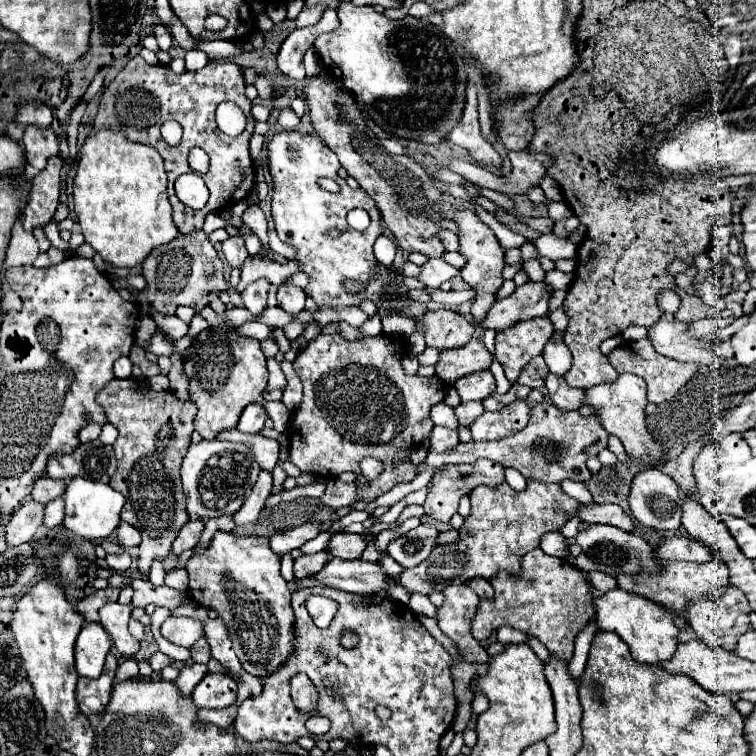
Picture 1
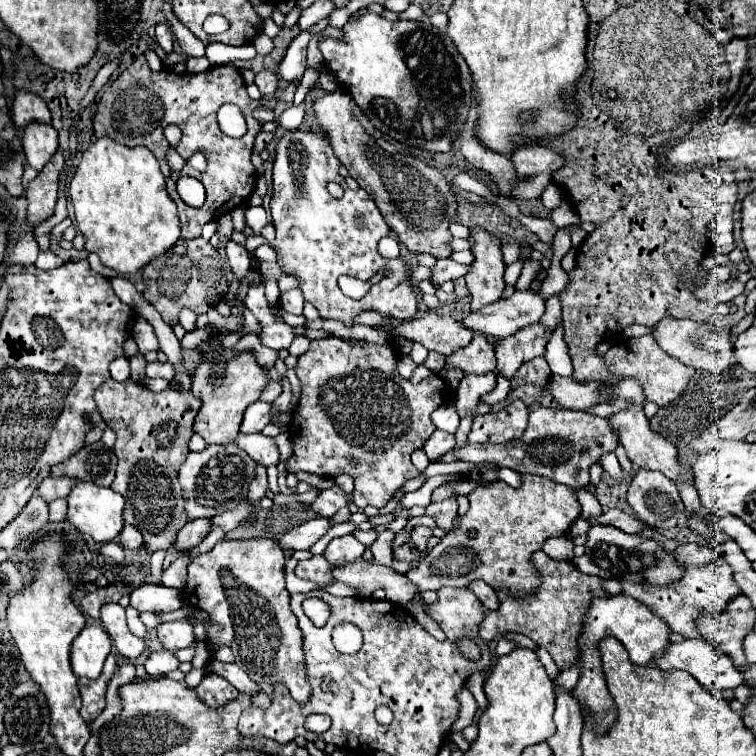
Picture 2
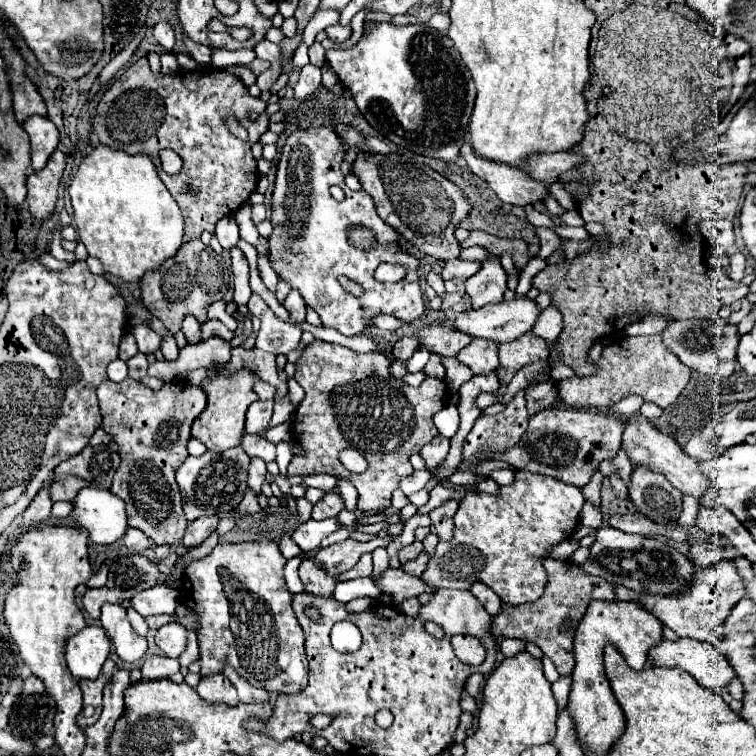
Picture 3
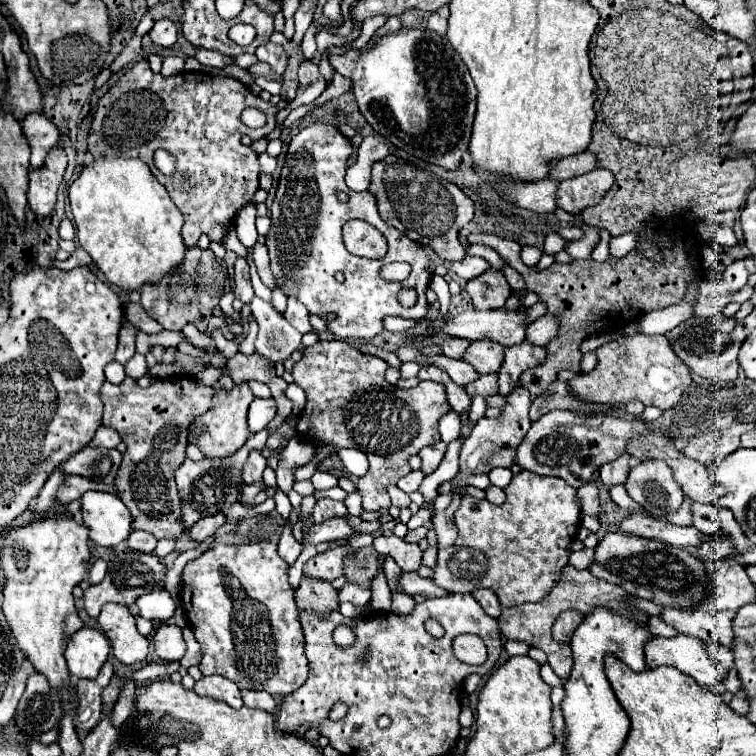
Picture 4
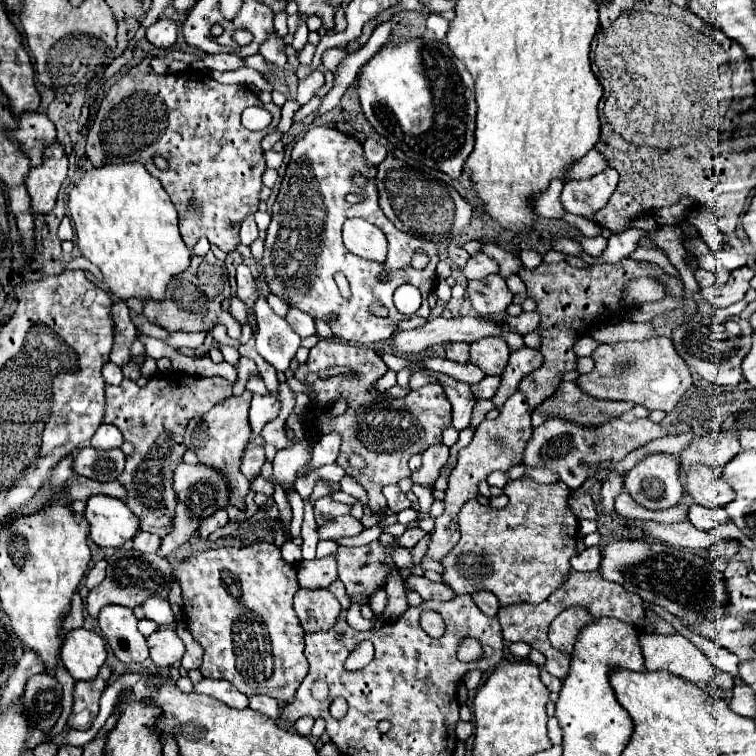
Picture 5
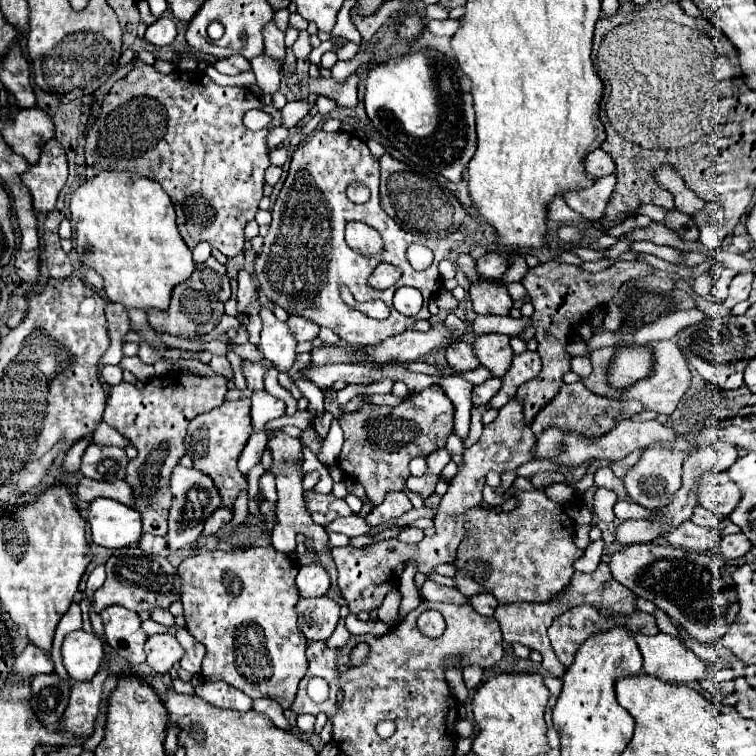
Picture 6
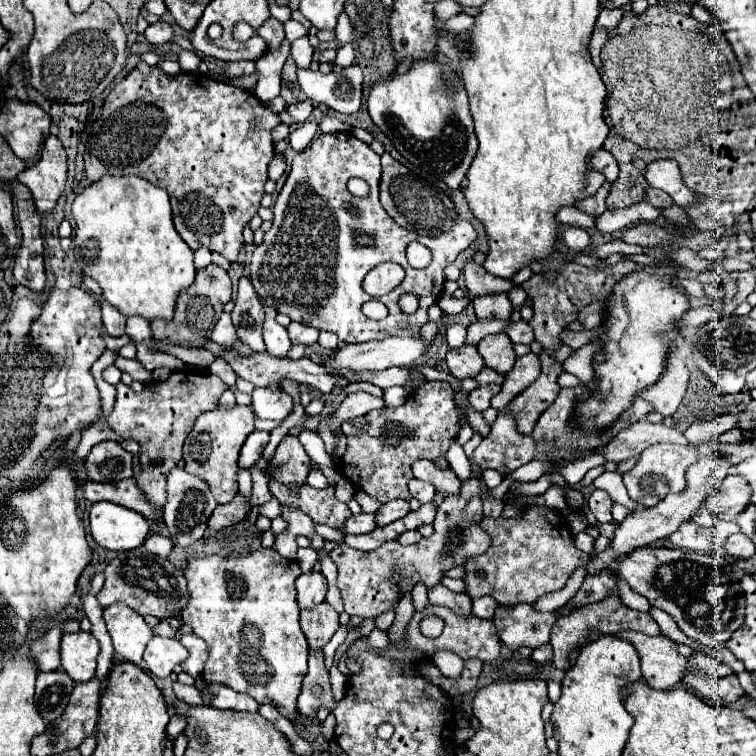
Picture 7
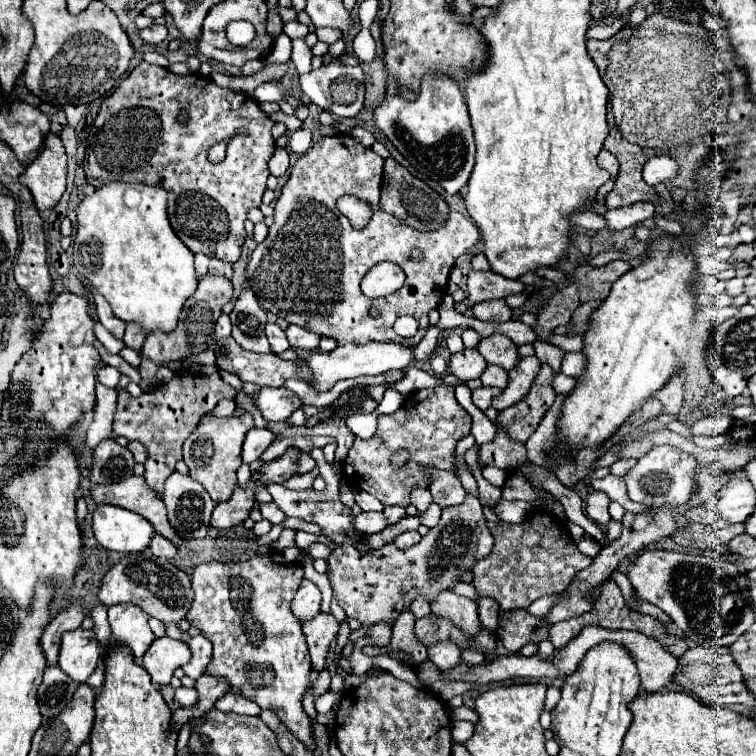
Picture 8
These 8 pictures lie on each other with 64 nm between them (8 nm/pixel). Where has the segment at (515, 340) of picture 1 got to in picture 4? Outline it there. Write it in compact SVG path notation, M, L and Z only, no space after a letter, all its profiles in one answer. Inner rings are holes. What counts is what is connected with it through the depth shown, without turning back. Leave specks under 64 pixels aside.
M526 340L518 346L506 348L506 358L504 358L504 364L498 372L498 376L500 376L498 394L508 396L518 386L522 372L526 372L528 368L534 368L542 362L544 362L544 350L540 346L528 344Z

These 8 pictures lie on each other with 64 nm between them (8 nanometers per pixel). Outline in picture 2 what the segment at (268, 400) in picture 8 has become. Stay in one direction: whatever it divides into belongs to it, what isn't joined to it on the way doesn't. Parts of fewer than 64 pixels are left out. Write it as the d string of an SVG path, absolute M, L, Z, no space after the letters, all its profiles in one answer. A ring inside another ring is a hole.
M258 400L248 406L240 432L262 432L268 422L270 422L270 404Z

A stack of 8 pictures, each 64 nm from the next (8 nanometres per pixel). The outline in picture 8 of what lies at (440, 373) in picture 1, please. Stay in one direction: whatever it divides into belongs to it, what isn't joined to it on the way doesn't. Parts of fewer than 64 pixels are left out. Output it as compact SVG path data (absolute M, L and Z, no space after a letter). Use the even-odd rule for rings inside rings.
M492 334L488 338L482 338L476 350L482 354L482 358L488 364L502 366L504 370L514 368L518 364L518 360L520 360L518 346L504 334Z

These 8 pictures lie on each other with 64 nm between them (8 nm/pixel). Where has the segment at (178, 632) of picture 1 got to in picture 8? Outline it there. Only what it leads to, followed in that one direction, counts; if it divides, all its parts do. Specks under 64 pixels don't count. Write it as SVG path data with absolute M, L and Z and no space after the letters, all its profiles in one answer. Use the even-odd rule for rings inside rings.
M168 636L152 642L148 652L142 658L142 666L150 674L154 686L168 686L174 670L184 666L190 660L190 648L182 640L172 640Z

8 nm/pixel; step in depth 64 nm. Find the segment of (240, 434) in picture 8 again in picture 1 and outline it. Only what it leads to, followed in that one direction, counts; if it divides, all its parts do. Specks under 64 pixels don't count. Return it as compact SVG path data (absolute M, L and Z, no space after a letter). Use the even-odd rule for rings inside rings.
M210 328L196 336L190 354L184 358L184 370L190 378L190 398L198 406L194 430L204 440L214 440L220 432L236 428L240 414L252 402L262 400L268 384L266 358L260 342L254 338L236 338L232 328Z

